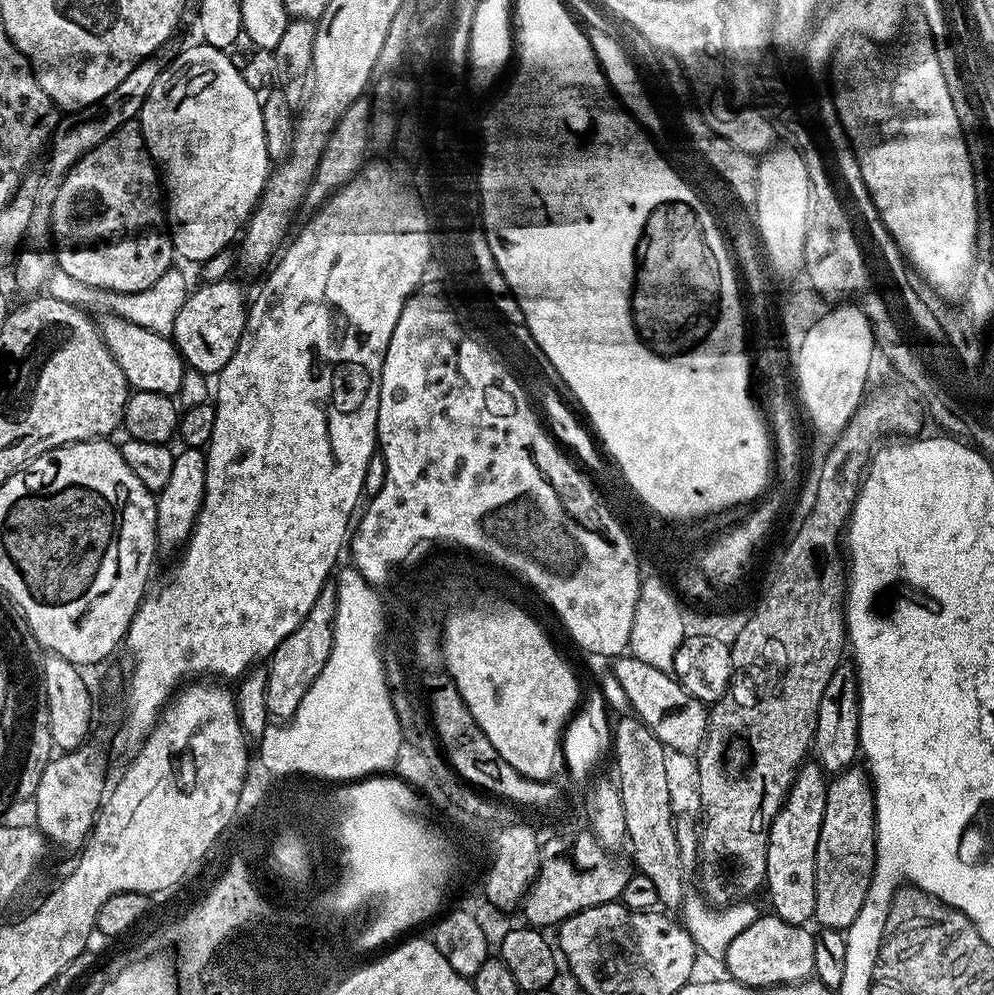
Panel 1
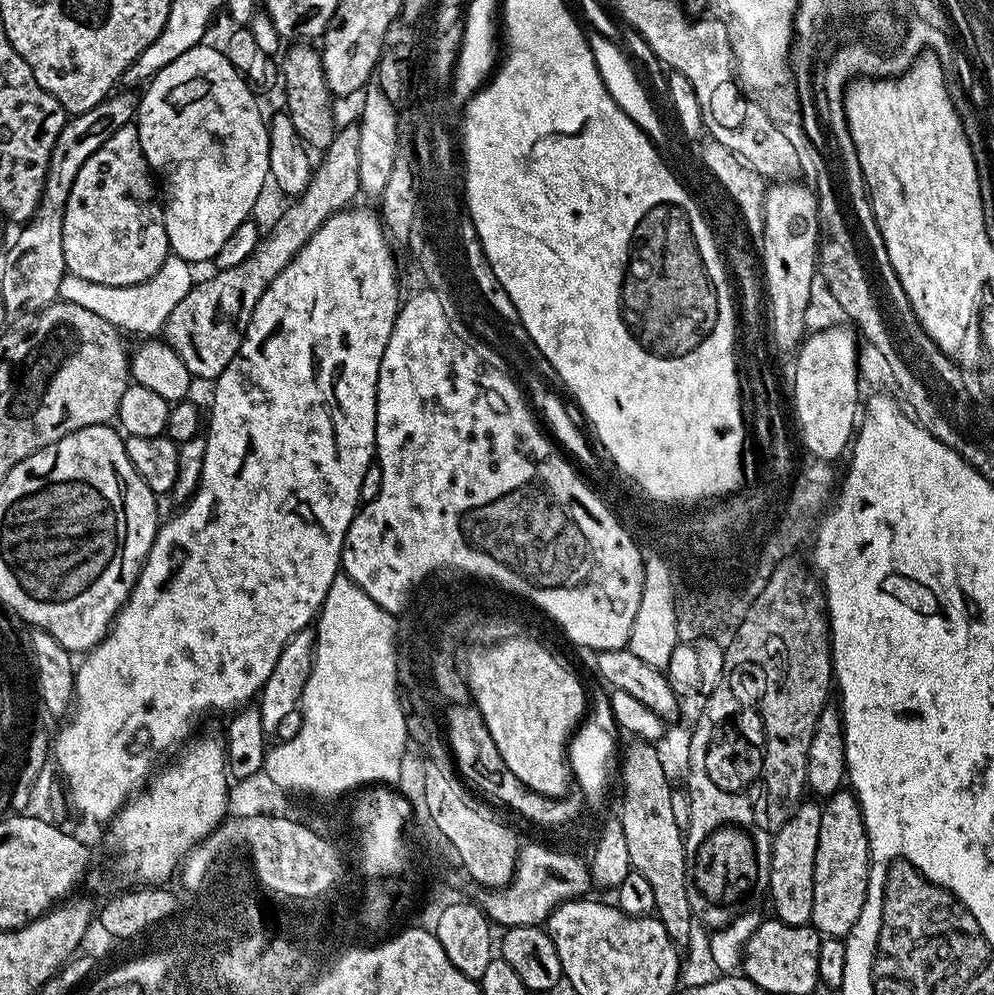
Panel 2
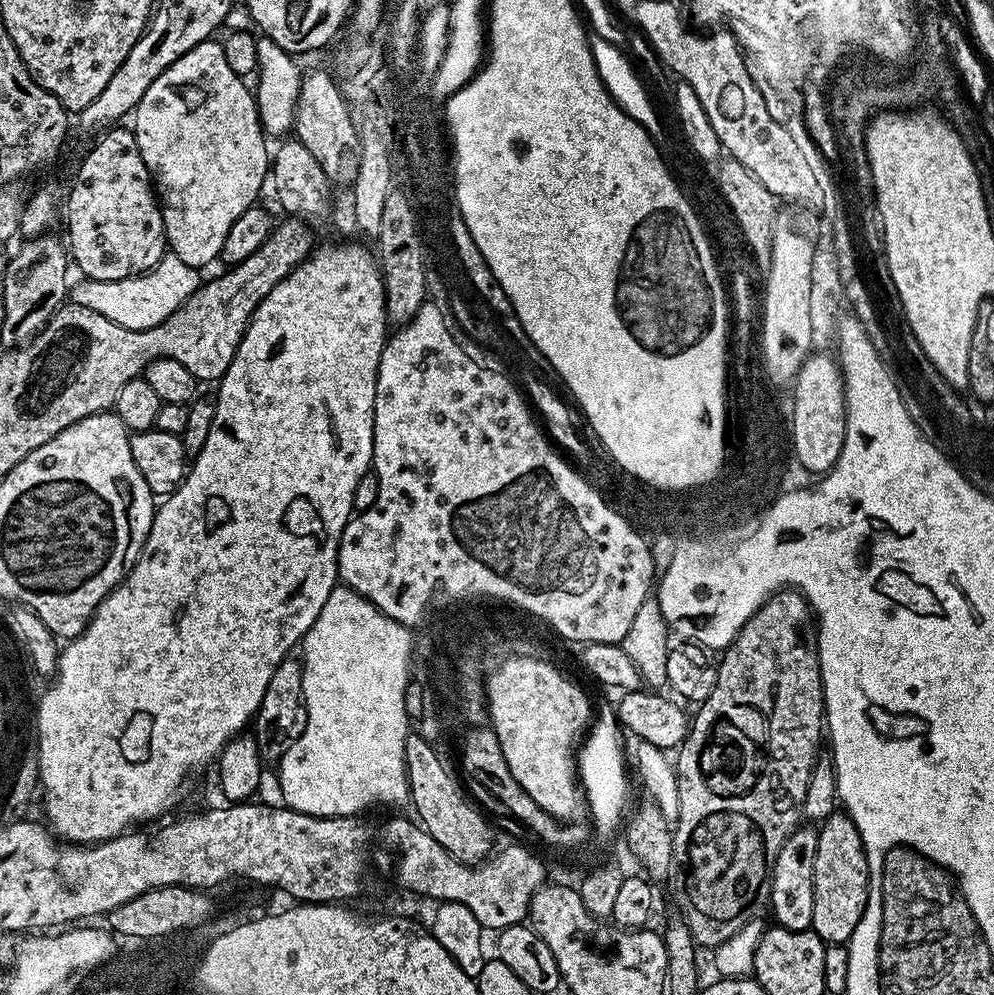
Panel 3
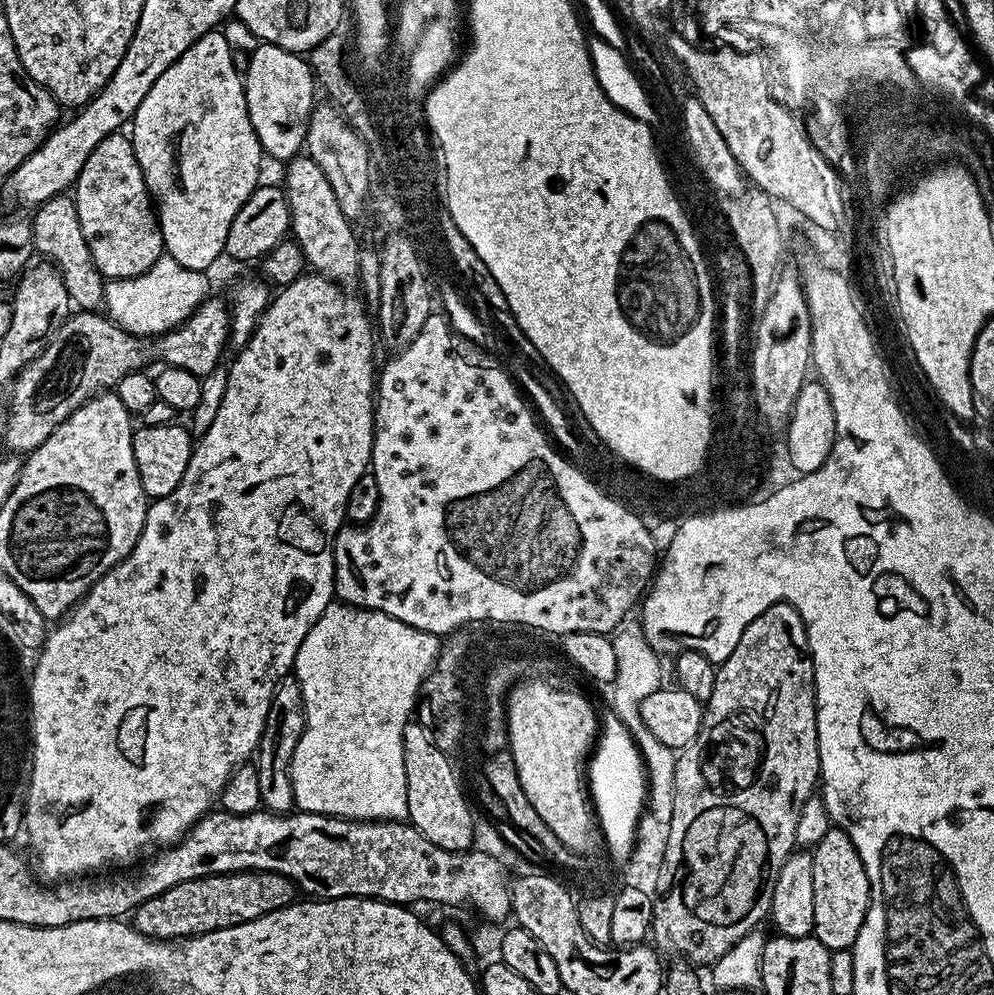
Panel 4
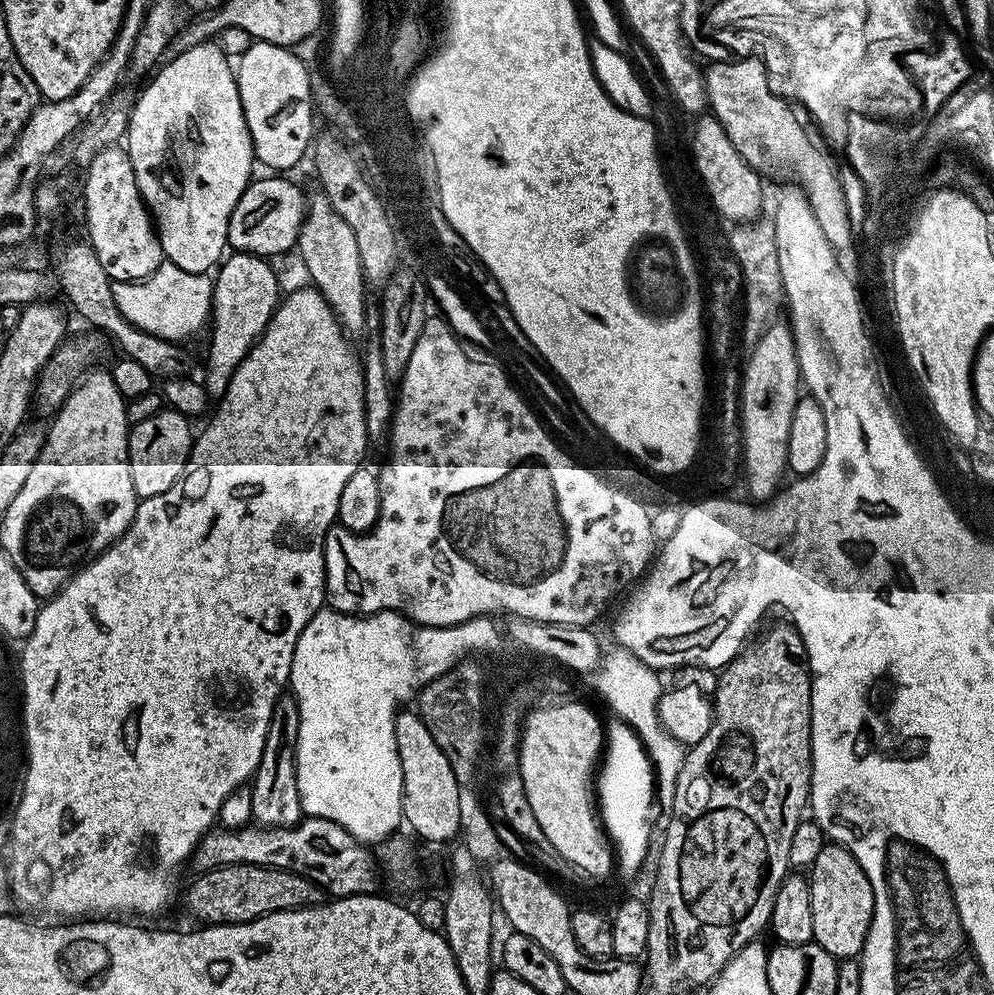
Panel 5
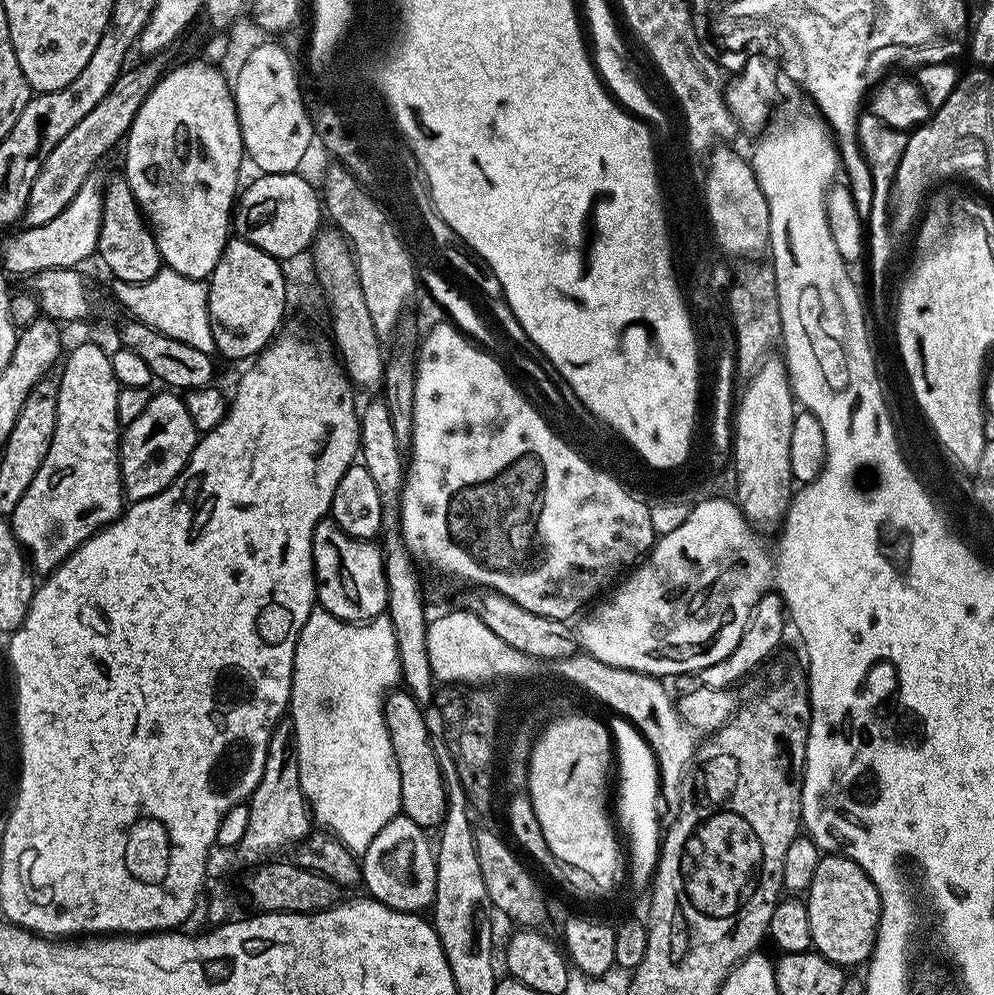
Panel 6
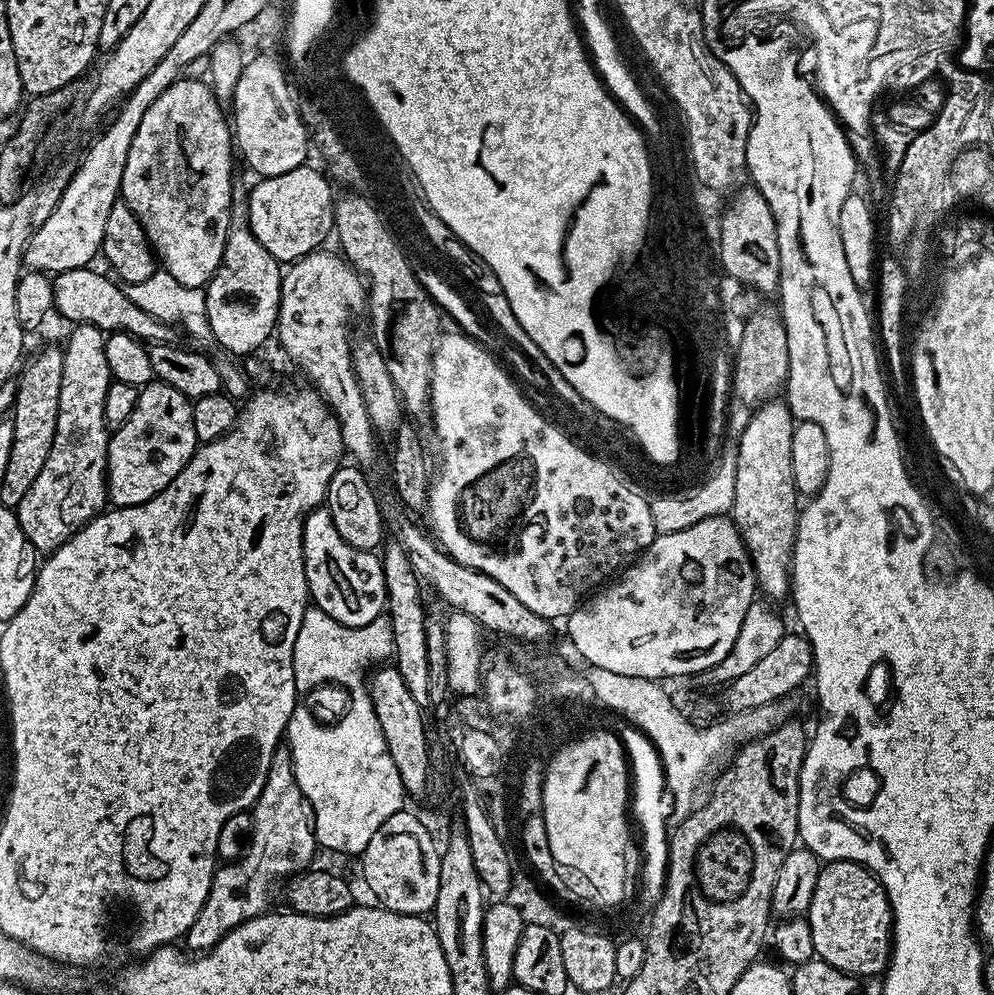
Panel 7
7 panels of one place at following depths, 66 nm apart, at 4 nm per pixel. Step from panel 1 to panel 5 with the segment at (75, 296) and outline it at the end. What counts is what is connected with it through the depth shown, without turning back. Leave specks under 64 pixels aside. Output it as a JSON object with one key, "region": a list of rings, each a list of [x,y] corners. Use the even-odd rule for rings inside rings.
{"region":[[[165,260],[158,271],[140,281],[115,280],[111,290],[115,302],[135,328],[162,339],[184,342],[207,325],[212,311],[213,279],[207,273],[182,270],[176,263]]]}

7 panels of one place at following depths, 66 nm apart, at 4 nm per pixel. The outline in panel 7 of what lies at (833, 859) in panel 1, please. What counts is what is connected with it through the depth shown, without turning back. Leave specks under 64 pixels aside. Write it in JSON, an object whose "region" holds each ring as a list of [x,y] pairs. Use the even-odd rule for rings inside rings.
{"region":[[[833,860],[825,863],[818,874],[818,886],[814,886],[814,898],[806,913],[810,930],[814,934],[814,950],[819,959],[857,978],[879,977],[888,967],[892,954],[892,907],[879,880],[853,860]]]}

